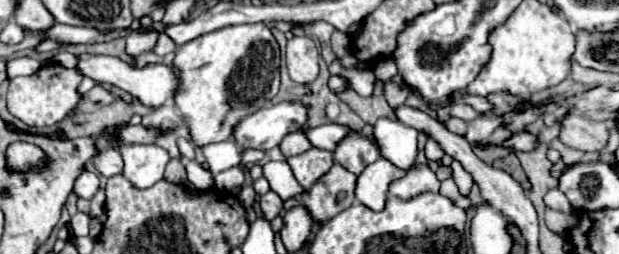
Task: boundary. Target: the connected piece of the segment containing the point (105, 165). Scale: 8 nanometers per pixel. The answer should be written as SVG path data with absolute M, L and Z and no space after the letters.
M100 136L94 142L94 146L98 146L98 154L92 156L92 164L96 166L96 170L106 178L110 178L114 174L120 174L124 162L122 162L120 152L114 146L108 146L108 138Z

